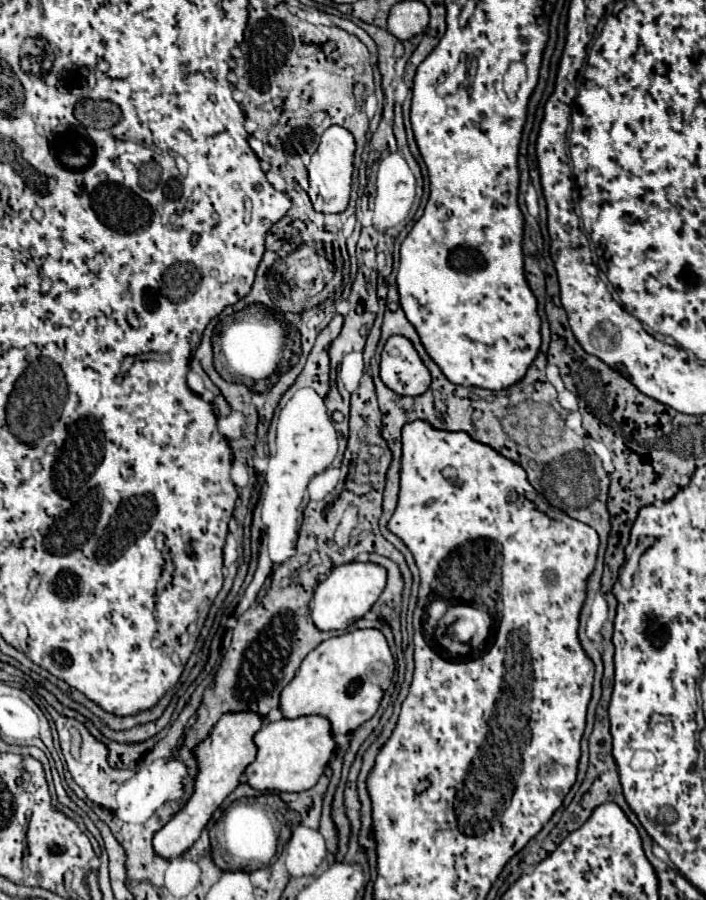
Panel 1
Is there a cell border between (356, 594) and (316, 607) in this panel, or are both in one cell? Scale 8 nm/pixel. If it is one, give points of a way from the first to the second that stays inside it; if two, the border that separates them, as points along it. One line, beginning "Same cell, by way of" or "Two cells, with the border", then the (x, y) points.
Same cell, by way of (350, 592)

